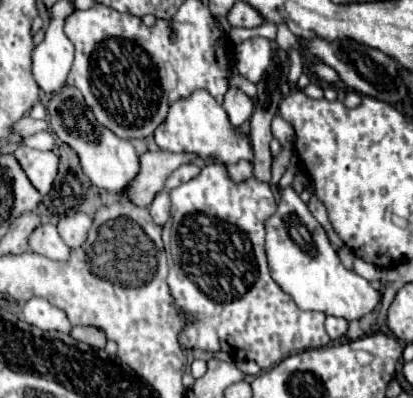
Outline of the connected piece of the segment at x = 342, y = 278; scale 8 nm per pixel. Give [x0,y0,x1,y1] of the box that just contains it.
[265,186,381,322]

